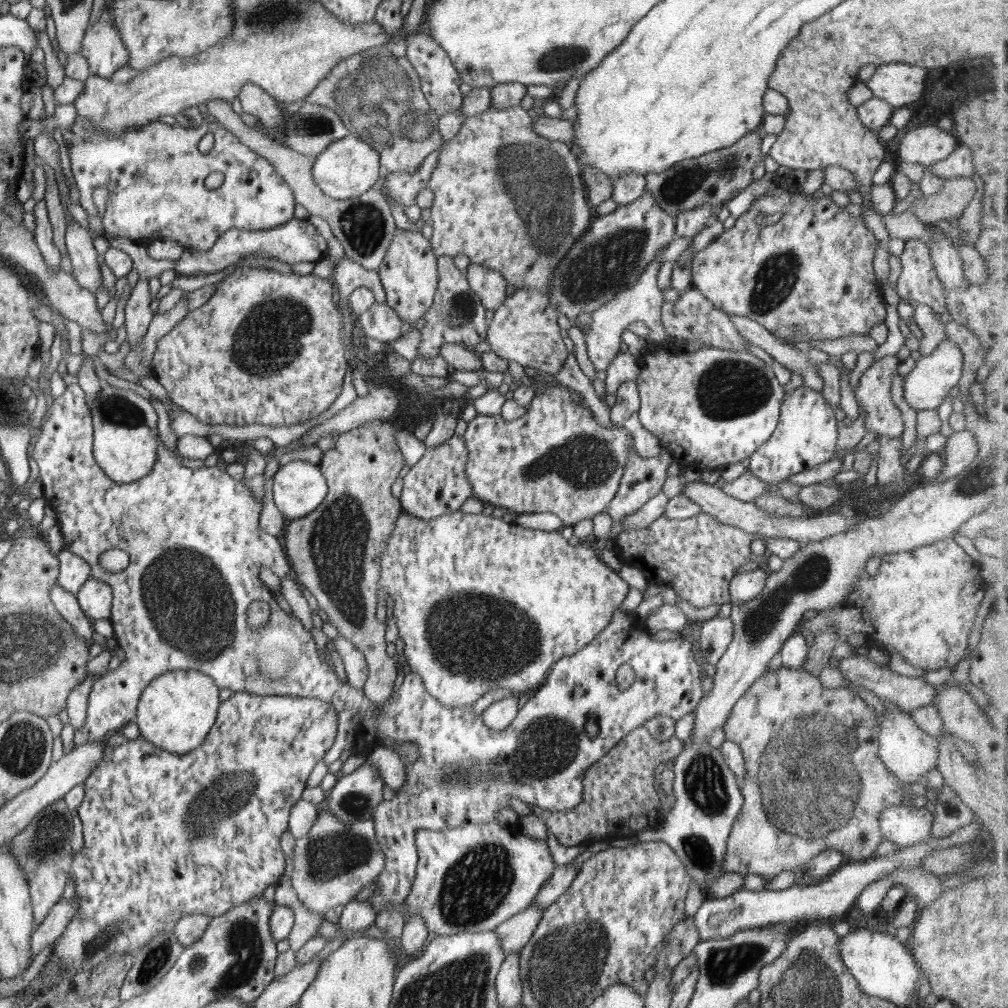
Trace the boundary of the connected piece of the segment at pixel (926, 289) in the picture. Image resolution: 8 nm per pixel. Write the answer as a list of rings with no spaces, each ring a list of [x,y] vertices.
[[[907,239],[900,256],[902,272],[896,291],[904,302],[927,304],[938,313],[947,310],[946,288],[938,278],[931,259],[930,249],[920,239]]]

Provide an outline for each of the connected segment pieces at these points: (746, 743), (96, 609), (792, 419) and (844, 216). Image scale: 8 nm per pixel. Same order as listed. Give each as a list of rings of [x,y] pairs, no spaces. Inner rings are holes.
[[[782,666],[776,671],[767,670],[738,699],[729,714],[728,720],[725,722],[724,734],[725,740],[735,742],[741,748],[745,758],[746,772],[740,783],[744,801],[742,801],[742,808],[740,808],[740,813],[738,813],[738,817],[734,821],[728,841],[726,841],[726,855],[724,855],[725,859],[722,862],[722,875],[726,873],[742,874],[744,876],[756,874],[772,881],[781,872],[793,871],[798,873],[804,870],[819,852],[828,850],[842,852],[842,855],[846,856],[849,861],[862,862],[870,858],[884,841],[884,835],[882,835],[882,829],[880,829],[882,810],[905,802],[918,808],[926,808],[928,799],[926,798],[926,789],[923,784],[919,781],[912,784],[902,782],[886,768],[886,765],[879,757],[879,722],[876,715],[870,712],[868,705],[858,695],[858,692],[844,687],[829,689],[820,682],[819,677],[810,674],[805,669],[792,669]]]
[[[89,578],[76,595],[81,610],[91,621],[111,615],[113,590],[107,582]]]
[[[802,386],[792,394],[784,394],[778,426],[772,436],[751,454],[748,471],[764,482],[778,485],[788,481],[794,474],[812,470],[821,462],[836,458],[837,438],[838,427],[832,407],[827,404],[821,392]]]
[[[781,174],[776,176],[775,185],[774,195],[760,196],[753,202],[754,205],[746,213],[735,220],[735,225],[732,229],[726,231],[724,229],[719,237],[715,238],[704,250],[693,256],[691,262],[691,287],[698,289],[708,300],[711,300],[716,310],[727,312],[727,314],[748,317],[752,321],[758,322],[762,327],[767,328],[772,335],[778,335],[780,339],[786,339],[786,341],[790,341],[790,343],[794,343],[798,347],[806,348],[810,346],[811,342],[816,341],[838,339],[851,335],[866,335],[870,333],[874,326],[885,323],[887,309],[881,295],[880,284],[876,280],[875,270],[873,269],[874,252],[880,245],[874,233],[866,227],[864,220],[861,217],[850,216],[830,196],[818,199],[813,199],[812,194],[807,193],[806,196],[794,196],[792,188],[786,186],[786,178],[782,178]],[[782,211],[786,212],[784,217],[773,224],[760,226],[756,223],[758,213],[768,215]]]

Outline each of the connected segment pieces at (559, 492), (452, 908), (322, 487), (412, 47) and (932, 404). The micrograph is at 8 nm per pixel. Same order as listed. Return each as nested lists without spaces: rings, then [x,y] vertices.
[[[533,377],[533,383],[538,388],[537,395],[528,406],[526,413],[517,420],[505,421],[501,419],[500,414],[494,416],[476,415],[475,418],[467,422],[467,429],[464,432],[464,442],[468,449],[468,462],[466,462],[466,477],[472,485],[473,496],[478,498],[482,503],[489,503],[494,507],[507,508],[508,512],[534,513],[534,512],[552,512],[562,519],[564,526],[574,526],[581,520],[593,519],[597,514],[604,512],[609,505],[609,502],[614,498],[619,489],[622,473],[626,469],[626,461],[628,461],[629,450],[634,447],[633,434],[627,431],[622,425],[614,425],[613,427],[603,427],[598,424],[593,412],[586,404],[576,404],[572,400],[574,391],[569,387],[558,388],[552,386],[550,382],[541,377]]]
[[[497,822],[482,824],[467,823],[457,826],[457,828],[454,829],[447,829],[446,831],[418,830],[418,832],[416,832],[415,847],[416,856],[419,858],[416,866],[416,877],[414,877],[414,883],[412,883],[412,887],[410,887],[411,891],[407,894],[404,902],[408,904],[408,909],[406,913],[402,914],[405,922],[414,915],[422,917],[428,930],[437,935],[476,933],[486,932],[487,930],[493,931],[498,925],[502,924],[502,922],[526,910],[526,908],[533,904],[535,896],[538,894],[538,891],[542,889],[542,884],[552,877],[556,866],[558,866],[552,859],[547,843],[532,838],[528,839],[528,837],[522,834],[520,828],[502,828]]]
[[[296,460],[280,466],[272,480],[272,496],[286,520],[299,519],[316,510],[329,486],[320,464]]]
[[[426,31],[408,36],[406,41],[408,46],[406,61],[415,68],[421,82],[421,91],[430,108],[439,116],[459,110],[463,103],[462,92],[459,89],[461,78],[444,49],[432,40]]]
[[[944,338],[930,355],[917,356],[914,369],[904,378],[904,399],[918,413],[924,410],[937,410],[948,397],[948,393],[962,380],[963,354],[956,342]]]

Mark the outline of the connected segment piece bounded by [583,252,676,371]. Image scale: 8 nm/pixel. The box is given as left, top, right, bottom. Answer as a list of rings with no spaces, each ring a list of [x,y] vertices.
[[[662,252],[658,253],[644,269],[636,283],[622,287],[609,303],[594,311],[583,322],[588,360],[592,362],[596,371],[606,371],[610,367],[612,360],[620,353],[624,330],[627,330],[628,325],[633,322],[643,322],[648,326],[650,329],[650,334],[646,337],[648,341],[659,345],[676,346],[673,338],[670,338],[669,341],[666,340],[668,333],[661,320],[661,306],[665,299],[661,290],[658,289],[658,273],[662,264],[660,260],[662,260]]]

